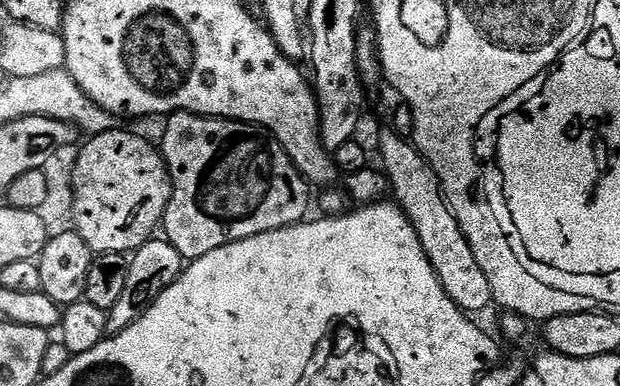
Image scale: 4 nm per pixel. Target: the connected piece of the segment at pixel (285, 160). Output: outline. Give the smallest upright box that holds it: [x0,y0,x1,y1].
[161,113,313,259]

